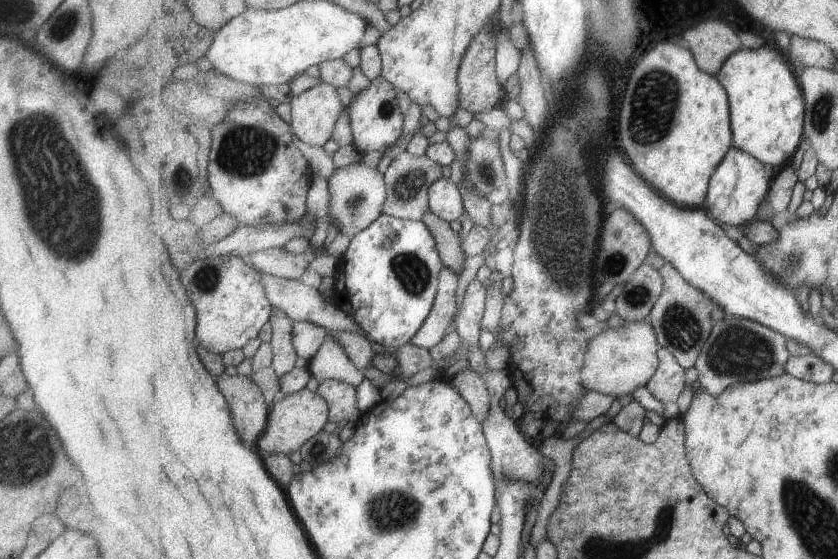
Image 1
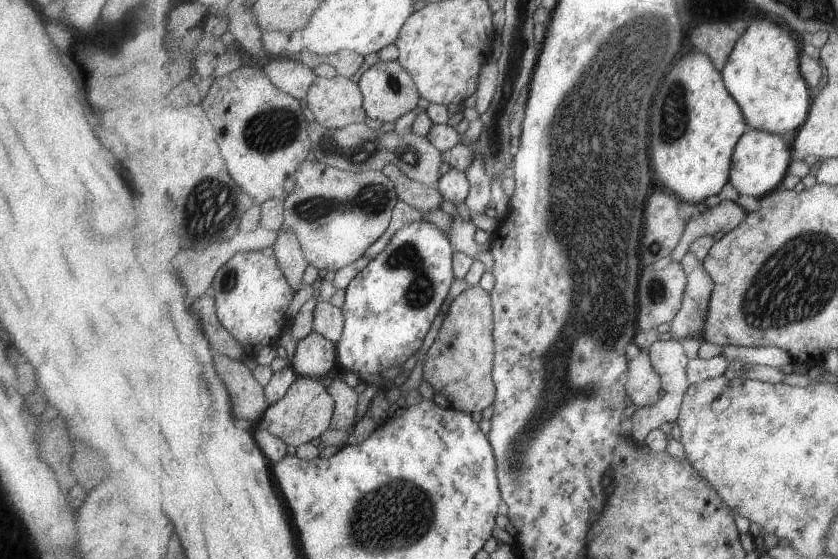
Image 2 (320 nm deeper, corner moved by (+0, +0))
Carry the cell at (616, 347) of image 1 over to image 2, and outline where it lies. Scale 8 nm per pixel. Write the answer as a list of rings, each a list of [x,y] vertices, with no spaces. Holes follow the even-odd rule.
[[[649,350],[630,360],[627,392],[638,407],[657,404],[665,391],[661,375],[653,366]]]

